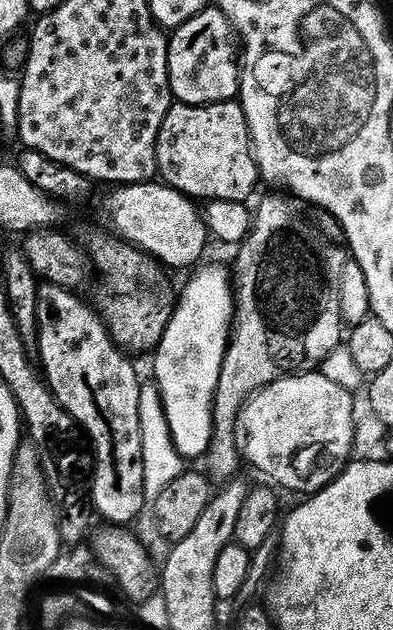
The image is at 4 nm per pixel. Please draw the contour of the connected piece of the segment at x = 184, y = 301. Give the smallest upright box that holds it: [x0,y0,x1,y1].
[151,266,234,460]

